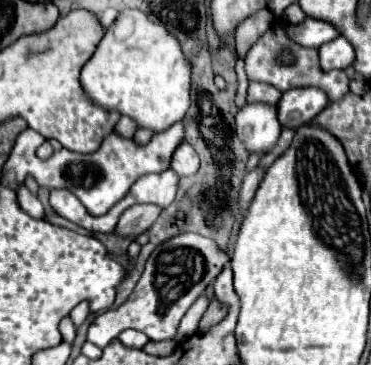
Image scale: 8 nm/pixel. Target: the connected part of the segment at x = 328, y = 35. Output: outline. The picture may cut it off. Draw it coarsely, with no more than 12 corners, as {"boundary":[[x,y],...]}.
{"boundary":[[309,18],[285,26],[291,40],[307,48],[341,36],[337,26]]}

